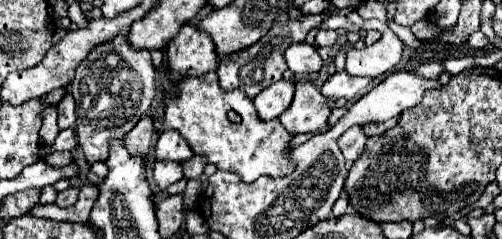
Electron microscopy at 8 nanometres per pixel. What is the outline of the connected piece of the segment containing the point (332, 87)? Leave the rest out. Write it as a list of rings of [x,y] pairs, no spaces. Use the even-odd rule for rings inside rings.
[[[337,72],[333,74],[323,86],[321,86],[321,94],[323,96],[335,96],[335,98],[357,98],[361,92],[365,92],[371,86],[371,78],[357,78],[351,76],[347,72]]]

